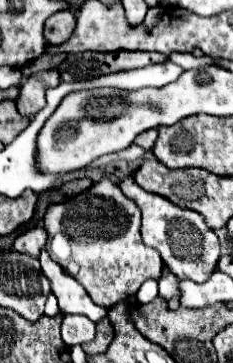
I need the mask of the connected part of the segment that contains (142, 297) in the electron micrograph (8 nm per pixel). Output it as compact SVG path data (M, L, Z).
M145 281L143 285L141 285L141 289L137 291L137 303L141 303L141 305L145 305L145 303L149 303L149 301L153 301L155 297L157 297L157 281Z

